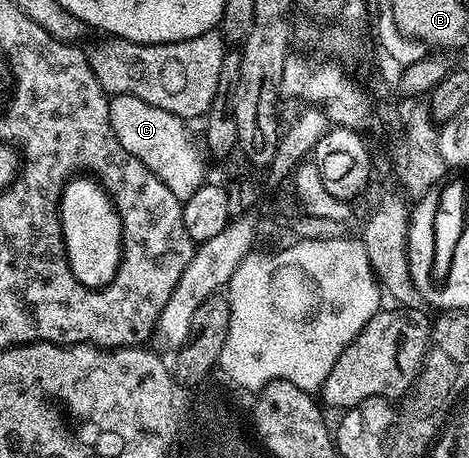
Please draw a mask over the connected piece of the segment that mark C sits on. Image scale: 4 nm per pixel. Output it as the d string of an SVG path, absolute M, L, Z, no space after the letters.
M116 94L110 97L108 120L123 148L149 171L154 172L177 199L182 202L190 199L203 185L203 166L198 152L189 140L184 119L147 104L138 97Z

